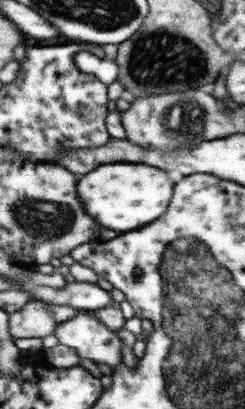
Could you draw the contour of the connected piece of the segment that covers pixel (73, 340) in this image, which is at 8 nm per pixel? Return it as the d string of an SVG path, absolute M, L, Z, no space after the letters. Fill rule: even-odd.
M80 310L78 315L71 320L60 322L55 327L54 335L59 340L58 344L74 348L81 358L89 358L97 364L107 364L113 370L122 363L121 348L123 348L123 342L115 331L109 330L90 312L91 310Z

